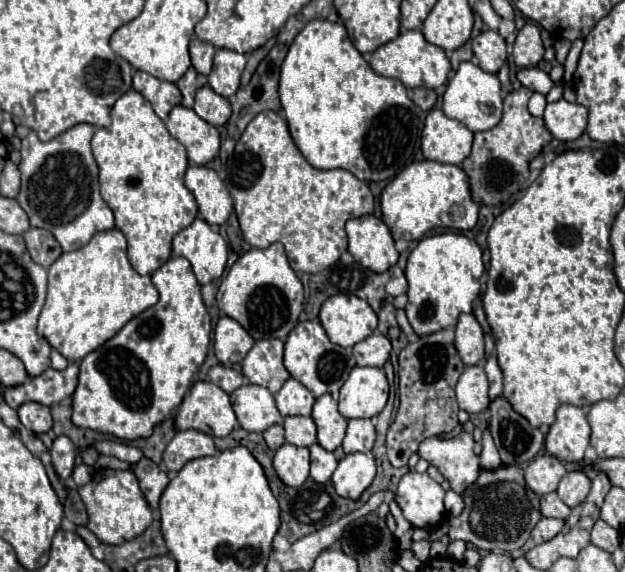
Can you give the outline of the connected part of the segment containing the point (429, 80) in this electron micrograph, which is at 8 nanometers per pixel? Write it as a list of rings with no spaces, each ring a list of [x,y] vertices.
[[[403,30],[393,42],[389,42],[373,52],[371,68],[379,76],[401,80],[405,88],[439,88],[447,82],[451,64],[441,48],[429,44],[423,38],[421,30]]]

